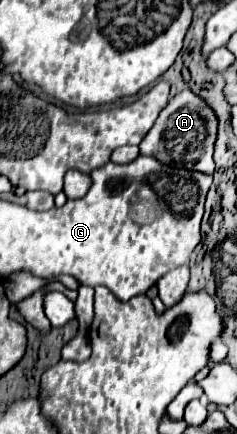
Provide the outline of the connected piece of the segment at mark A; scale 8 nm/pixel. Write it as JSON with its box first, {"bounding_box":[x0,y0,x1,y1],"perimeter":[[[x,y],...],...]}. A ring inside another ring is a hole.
{"bounding_box":[139,90,217,174],"perimeter":[[[191,90],[177,92],[167,106],[161,110],[155,126],[147,132],[143,142],[139,144],[141,154],[157,158],[161,164],[187,168],[203,174],[213,174],[213,146],[217,140],[217,114],[215,110]]]}

